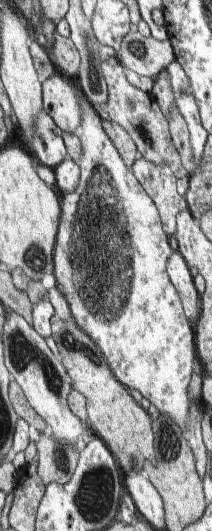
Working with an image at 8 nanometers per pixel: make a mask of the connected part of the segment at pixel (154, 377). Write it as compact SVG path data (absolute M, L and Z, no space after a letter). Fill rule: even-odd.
M83 92L77 93L77 95L81 97L81 125L79 125L77 136L80 138L81 149L83 149L83 155L81 155L78 163L82 176L80 177L79 187L73 193L64 193L64 217L61 218L60 235L56 239L56 254L53 255L53 259L56 260L57 289L67 299L77 325L92 338L104 354L104 358L116 374L116 378L122 384L125 384L125 387L140 391L141 395L152 403L153 409L160 414L169 415L173 421L180 425L181 430L186 430L185 419L187 419L187 409L189 409L187 385L189 385L189 379L191 379L191 365L195 361L196 337L193 337L193 331L189 327L189 319L183 313L181 296L177 293L177 289L175 289L167 275L167 261L176 249L169 247L167 232L164 230L163 219L159 219L159 208L156 206L156 202L153 203L152 197L148 192L145 193L145 188L140 180L125 165L117 148L113 145L111 139L107 137L97 108L86 98Z

